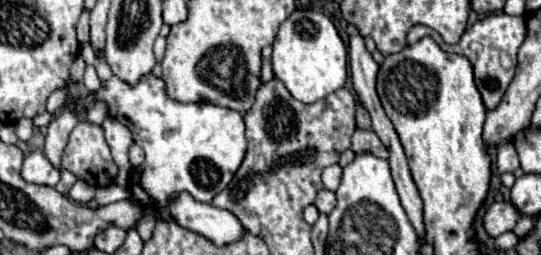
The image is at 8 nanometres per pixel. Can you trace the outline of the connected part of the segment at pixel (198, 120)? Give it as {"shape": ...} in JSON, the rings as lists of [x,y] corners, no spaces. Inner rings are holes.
{"shape":[[[89,42],[80,44],[79,53],[86,63],[95,66],[97,74],[99,74],[101,88],[97,90],[97,100],[107,104],[109,116],[129,122],[133,142],[139,144],[139,148],[143,148],[143,152],[145,152],[145,162],[139,168],[135,168],[129,176],[129,192],[133,194],[135,202],[139,202],[143,206],[161,208],[161,206],[165,206],[163,198],[167,198],[175,192],[183,192],[183,190],[187,190],[199,202],[211,202],[221,190],[227,188],[227,184],[235,176],[237,168],[241,166],[245,150],[247,150],[245,122],[239,112],[223,108],[223,106],[215,106],[209,102],[187,102],[187,104],[177,102],[165,94],[165,82],[163,82],[163,78],[159,78],[155,74],[143,76],[143,80],[139,80],[139,84],[135,84],[135,86],[123,84],[123,80],[119,80],[111,72],[111,68],[107,68],[107,62],[96,54]]]}

